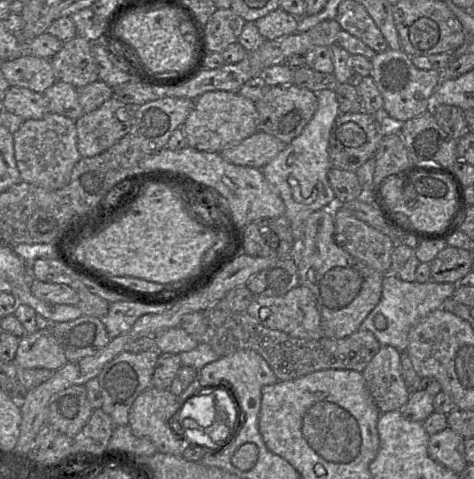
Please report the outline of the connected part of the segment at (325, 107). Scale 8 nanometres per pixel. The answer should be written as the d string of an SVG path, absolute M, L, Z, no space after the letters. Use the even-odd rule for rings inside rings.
M330 90L314 92L318 108L303 131L277 156L266 164L261 172L285 205L284 216L289 221L294 239L292 259L298 264L302 251L302 233L308 217L321 209L332 209L336 204L334 192L328 181L331 169L328 144L331 128L340 114L336 93Z

